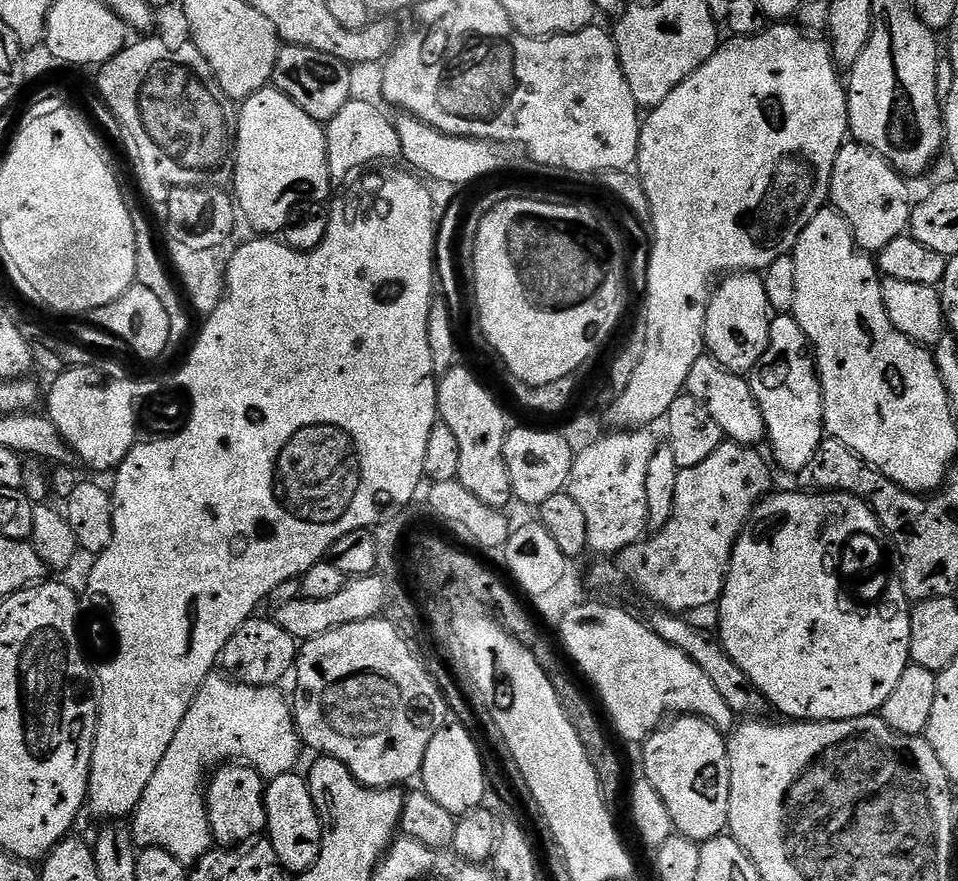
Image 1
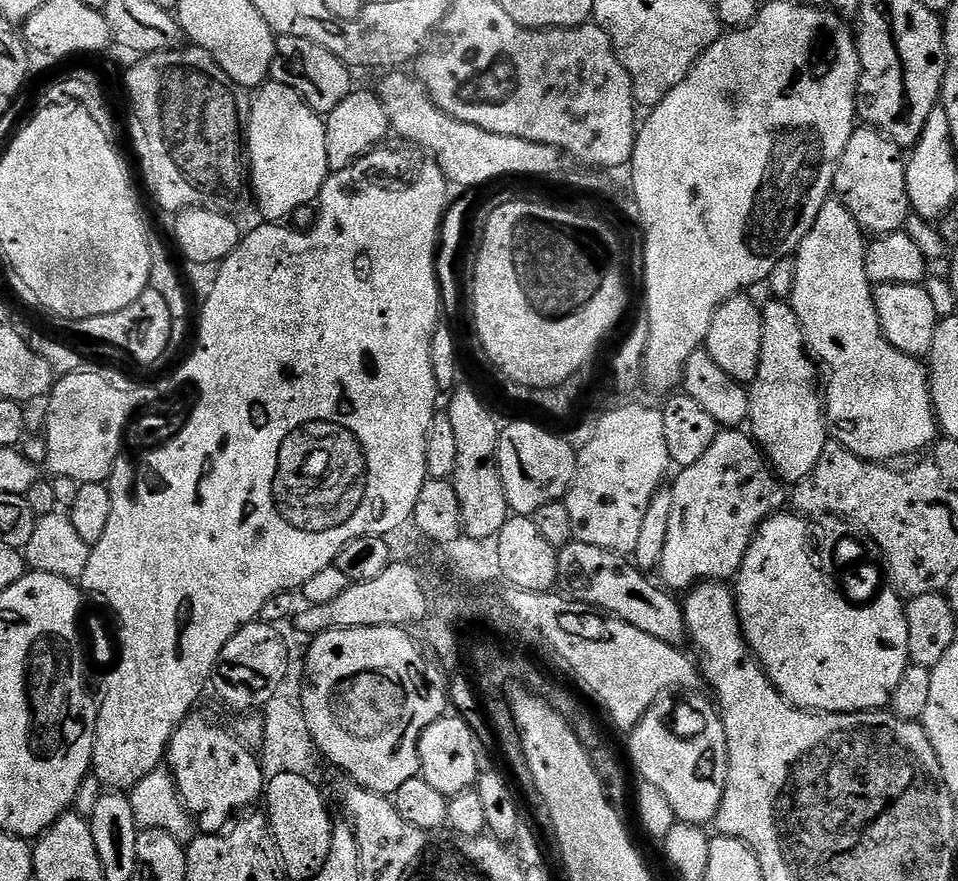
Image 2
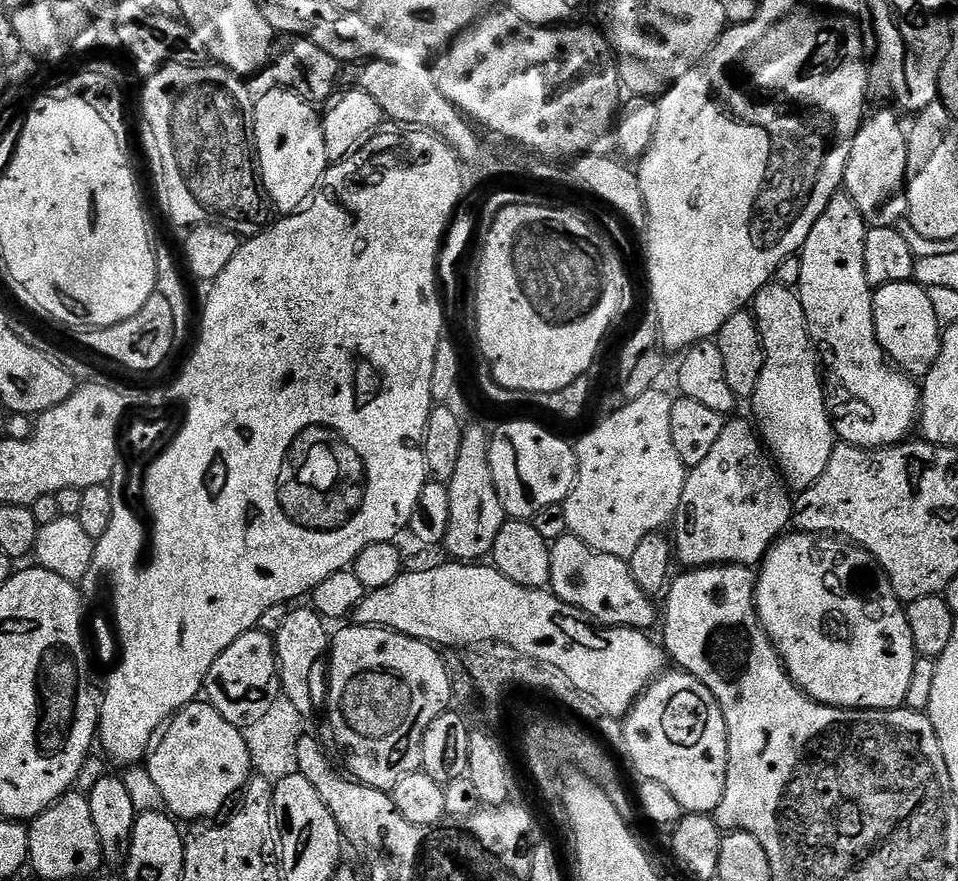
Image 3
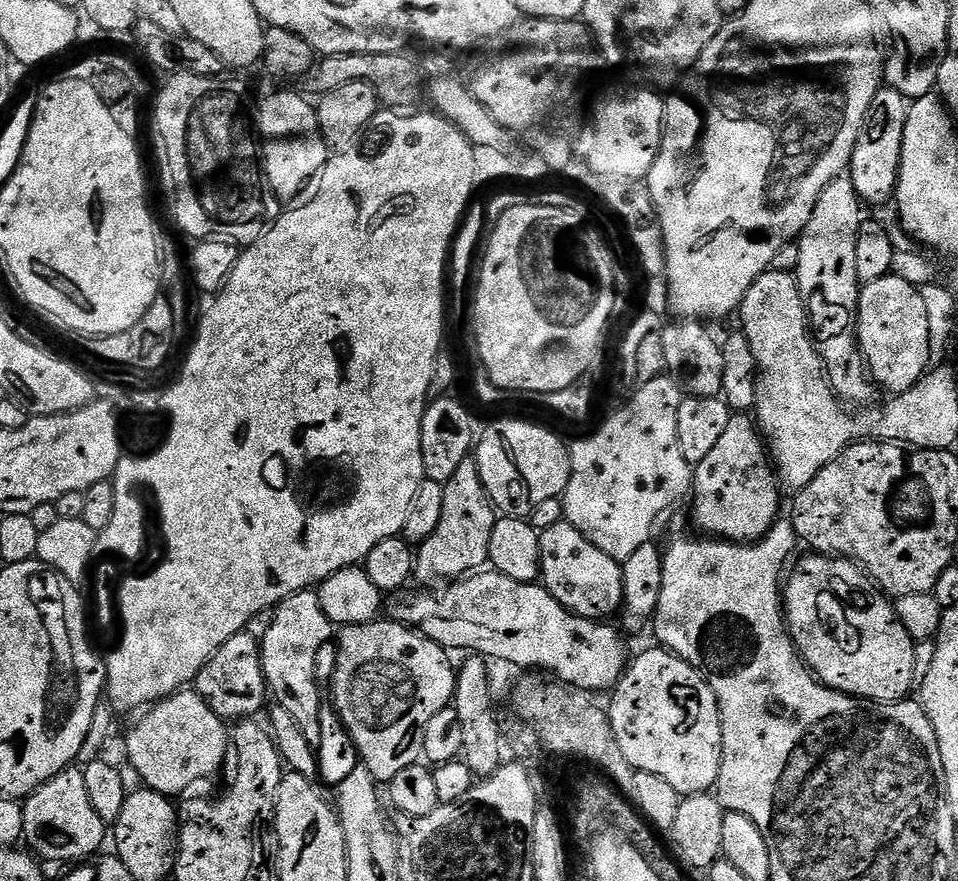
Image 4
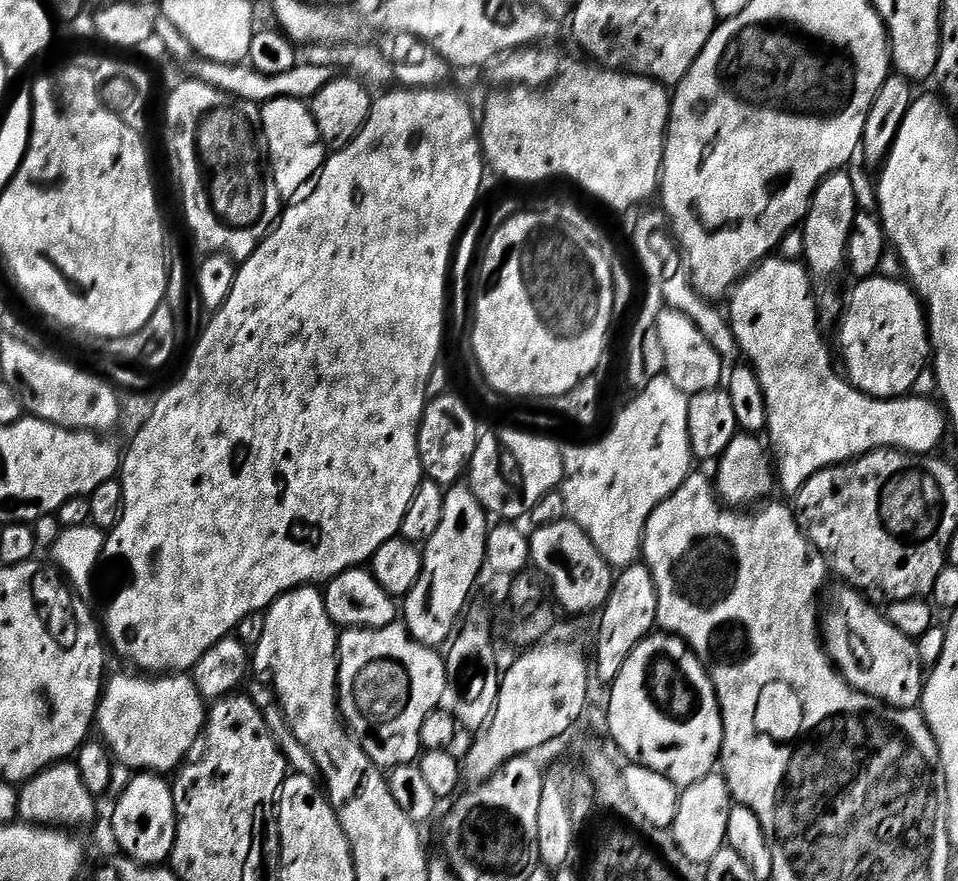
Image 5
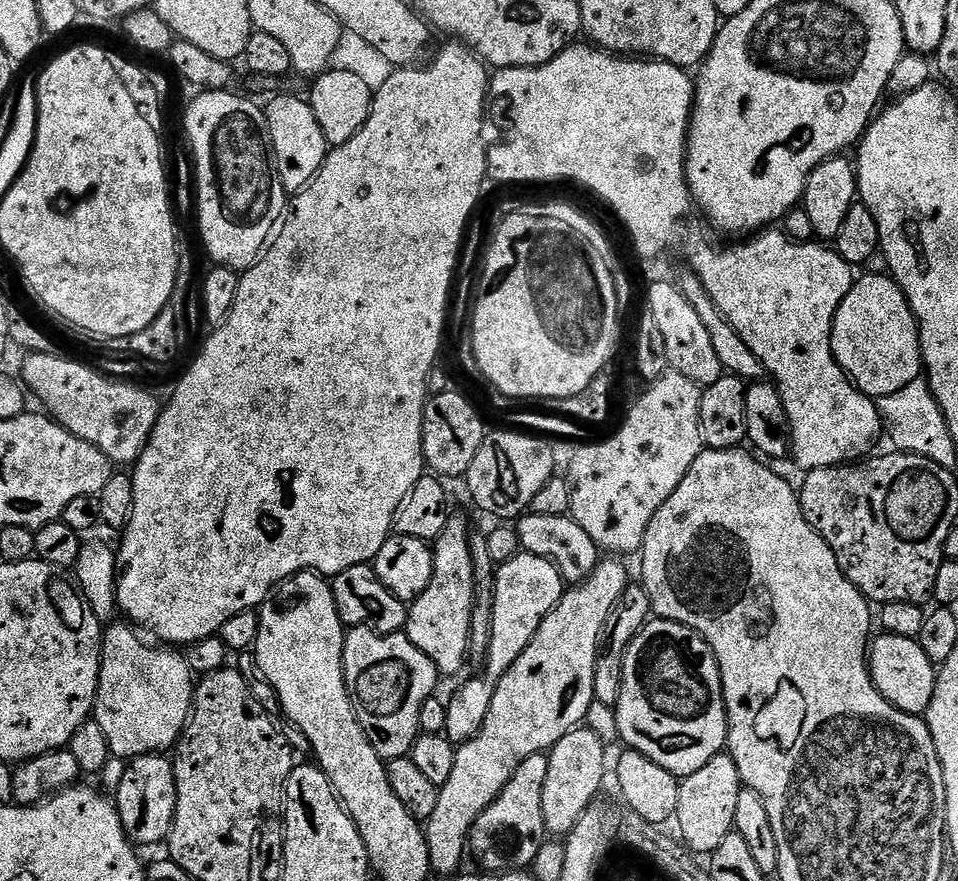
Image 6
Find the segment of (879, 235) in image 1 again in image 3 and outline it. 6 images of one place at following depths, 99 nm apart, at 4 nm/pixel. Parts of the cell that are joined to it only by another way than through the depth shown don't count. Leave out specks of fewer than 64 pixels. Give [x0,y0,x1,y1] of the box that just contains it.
[843,107,908,228]

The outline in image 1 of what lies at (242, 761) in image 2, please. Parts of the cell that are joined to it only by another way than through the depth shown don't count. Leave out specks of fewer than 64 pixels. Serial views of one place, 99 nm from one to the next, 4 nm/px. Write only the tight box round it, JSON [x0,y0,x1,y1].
[206,762,268,849]

